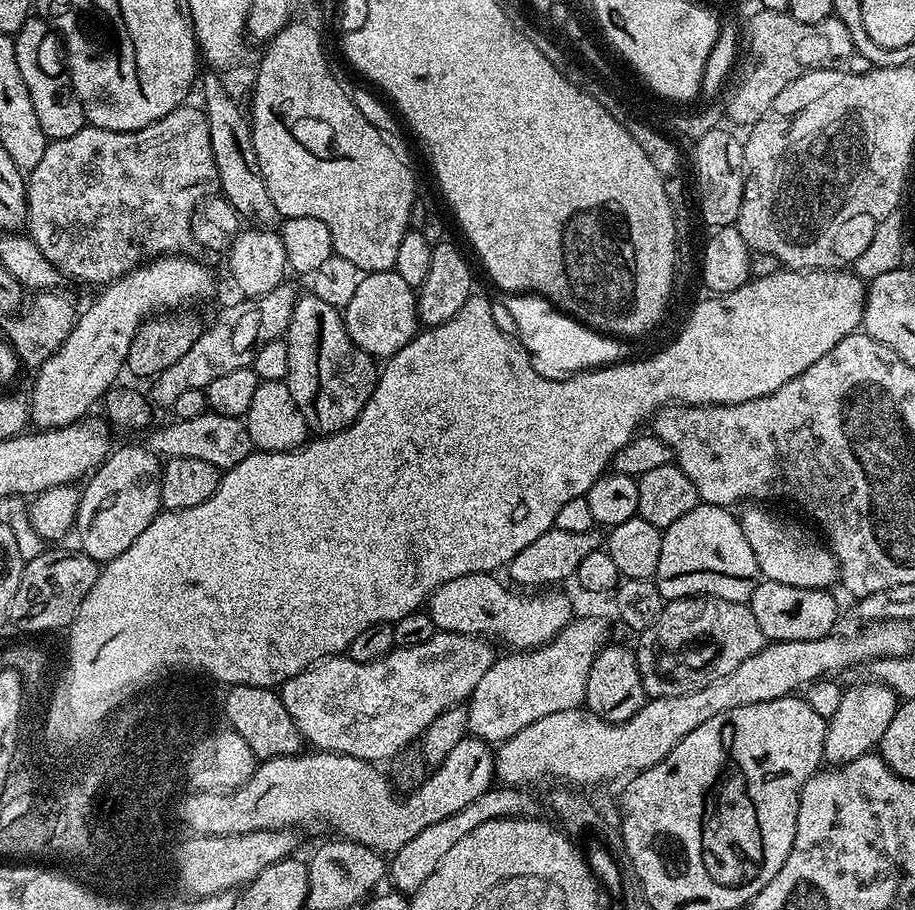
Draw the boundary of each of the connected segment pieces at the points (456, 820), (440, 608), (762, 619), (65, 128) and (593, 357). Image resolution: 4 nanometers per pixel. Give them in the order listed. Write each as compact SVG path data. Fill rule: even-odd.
M493 786L487 788L482 794L478 794L478 798L474 802L470 802L470 806L462 806L462 810L458 810L458 814L450 814L450 818L442 818L442 822L434 822L434 826L426 826L426 830L414 834L414 838L410 838L410 842L406 842L406 846L402 846L397 852L391 853L390 863L386 868L387 879L389 881L392 879L391 887L401 894L416 892L418 886L425 884L426 878L430 878L430 874L434 874L434 869L438 867L438 862L442 862L442 857L444 857L461 838L466 838L466 834L470 834L470 830L478 830L478 826L482 826L482 822L505 820L506 818L534 820L543 817L545 815L543 812L546 812L545 805L541 803L541 801L540 805L528 792L531 791L524 786Z
M490 572L462 574L432 591L426 611L441 632L501 640L508 650L536 649L552 642L574 619L572 600L560 590L540 590L535 594L507 592Z
M761 579L754 590L750 607L754 622L762 626L765 641L777 640L817 640L833 635L836 624L836 600L831 591L823 588L803 588L786 586L782 582Z
M33 14L22 26L22 30L14 33L16 45L14 54L18 54L18 70L22 74L22 82L26 82L26 90L30 90L30 102L34 102L34 114L38 114L38 123L47 134L49 141L71 138L78 130L86 127L82 102L76 97L71 83L63 75L51 76L40 65L40 51L44 48L44 39L50 33L48 21L41 20Z
M509 293L503 299L504 308L516 328L517 341L547 373L564 376L579 371L591 371L631 357L629 341L589 328L561 312L543 296L536 293Z

